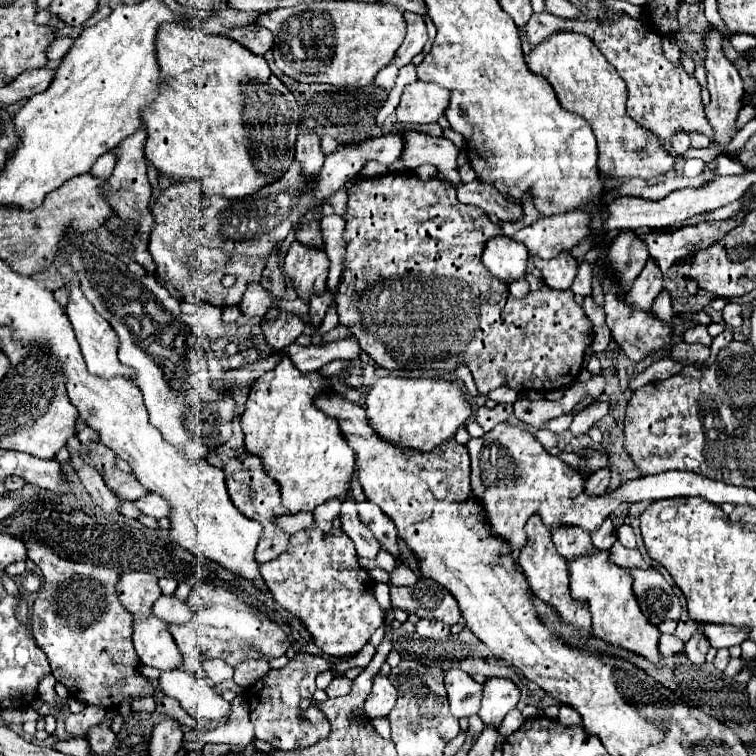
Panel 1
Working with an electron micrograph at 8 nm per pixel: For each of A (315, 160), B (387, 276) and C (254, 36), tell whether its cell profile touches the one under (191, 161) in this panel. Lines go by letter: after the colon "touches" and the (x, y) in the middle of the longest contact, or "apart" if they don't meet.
A: touches (294, 146)
B: apart
C: touches (242, 44)

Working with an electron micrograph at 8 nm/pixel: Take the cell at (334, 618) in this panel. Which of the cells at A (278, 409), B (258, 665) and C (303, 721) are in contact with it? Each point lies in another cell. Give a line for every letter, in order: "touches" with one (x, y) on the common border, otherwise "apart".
A: touches (324, 502)
B: apart
C: touches (329, 656)

